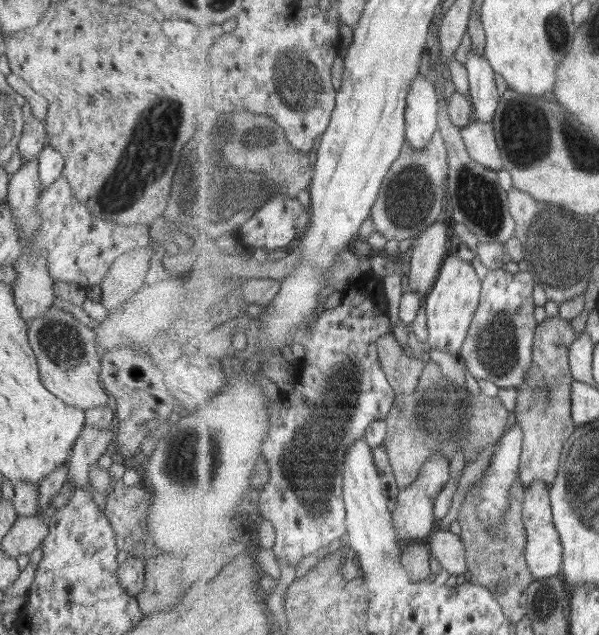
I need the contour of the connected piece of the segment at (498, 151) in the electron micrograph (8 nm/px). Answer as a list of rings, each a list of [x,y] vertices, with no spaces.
[[[476,120],[470,126],[463,127],[462,132],[469,151],[476,160],[497,171],[506,169],[495,120],[492,122]]]

